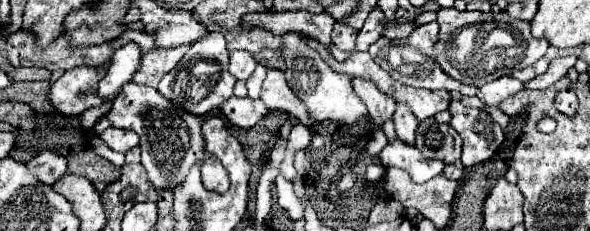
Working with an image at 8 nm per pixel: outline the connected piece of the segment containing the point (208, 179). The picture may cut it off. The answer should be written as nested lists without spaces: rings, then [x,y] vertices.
[[[128,82],[114,100],[114,106],[106,118],[112,122],[114,128],[132,130],[140,136],[142,166],[146,168],[148,180],[154,184],[156,190],[174,190],[176,186],[180,186],[186,180],[188,170],[196,162],[200,162],[202,184],[206,190],[214,190],[220,194],[228,190],[230,182],[226,168],[218,162],[218,158],[210,158],[204,150],[206,142],[202,136],[202,118],[176,108],[156,88]]]

